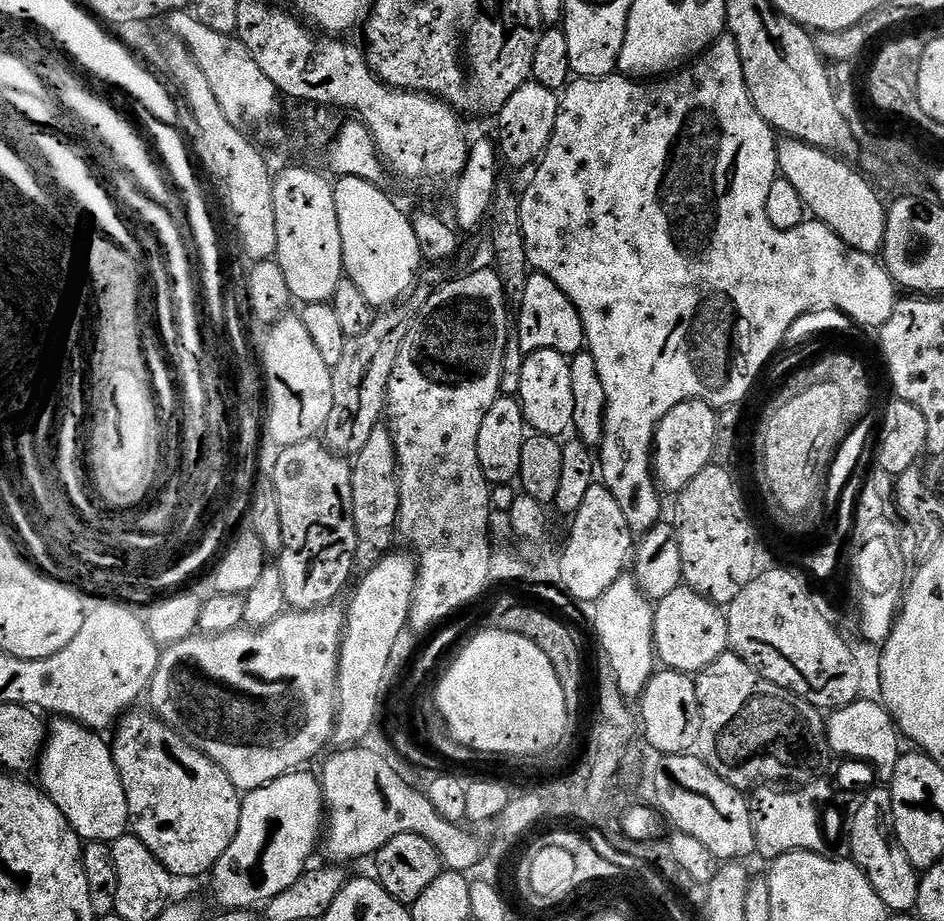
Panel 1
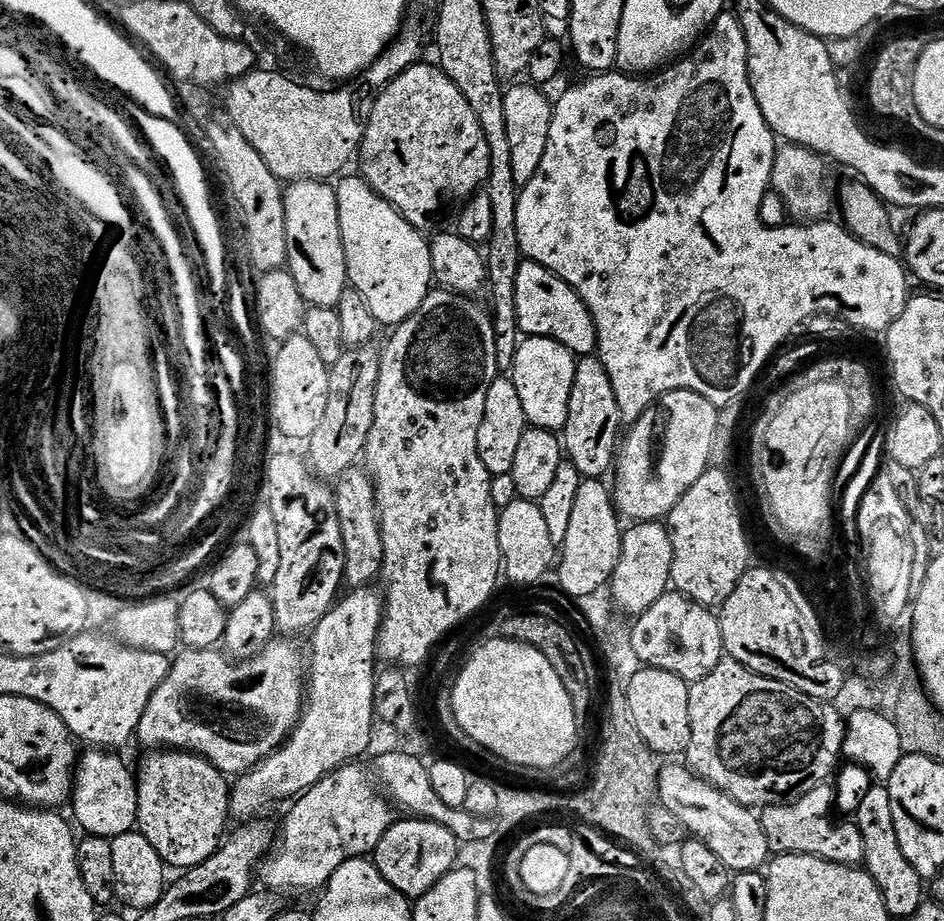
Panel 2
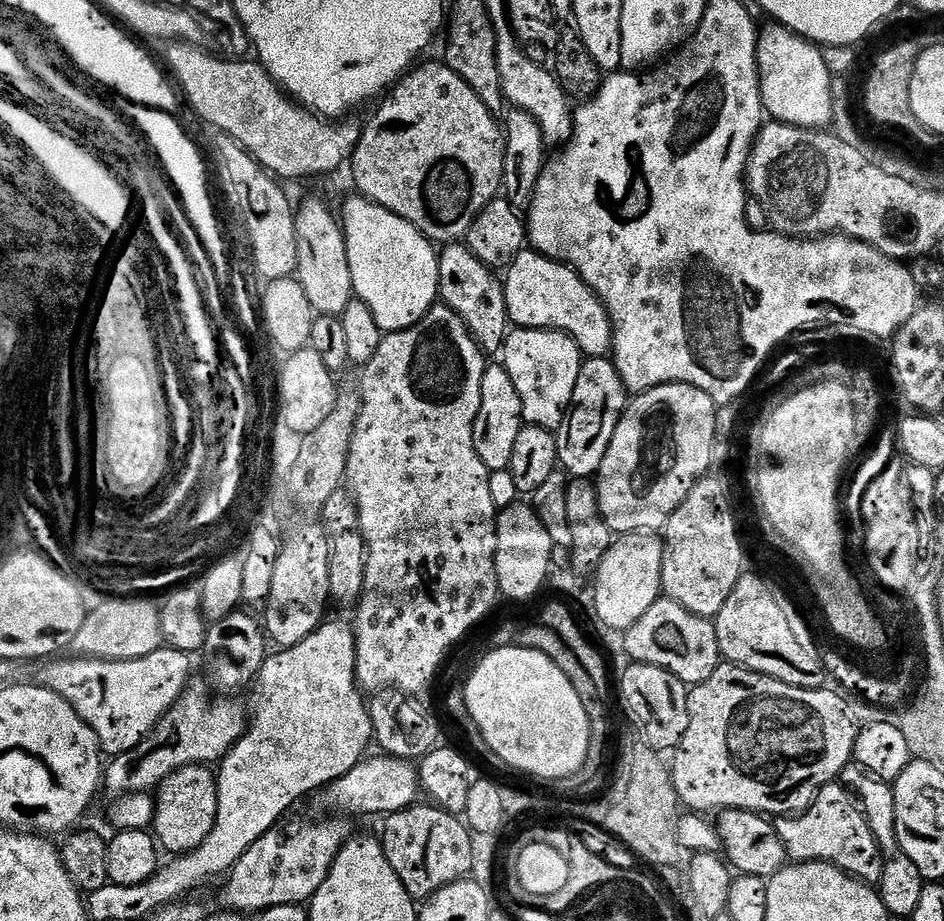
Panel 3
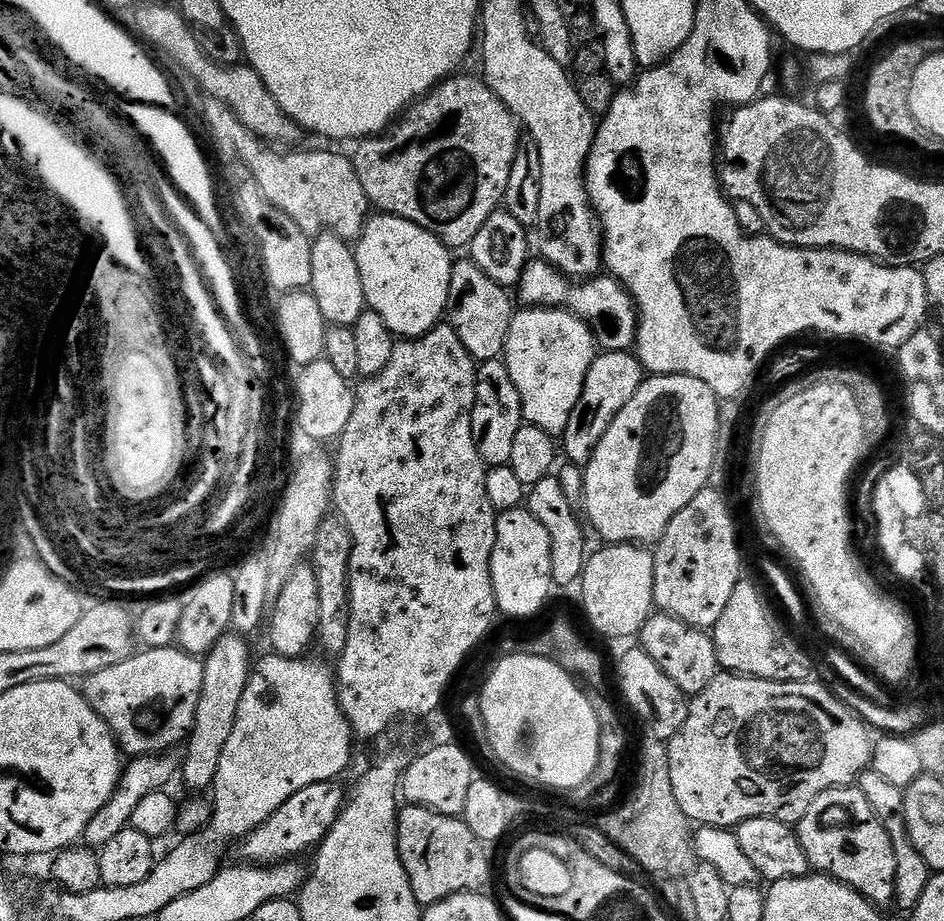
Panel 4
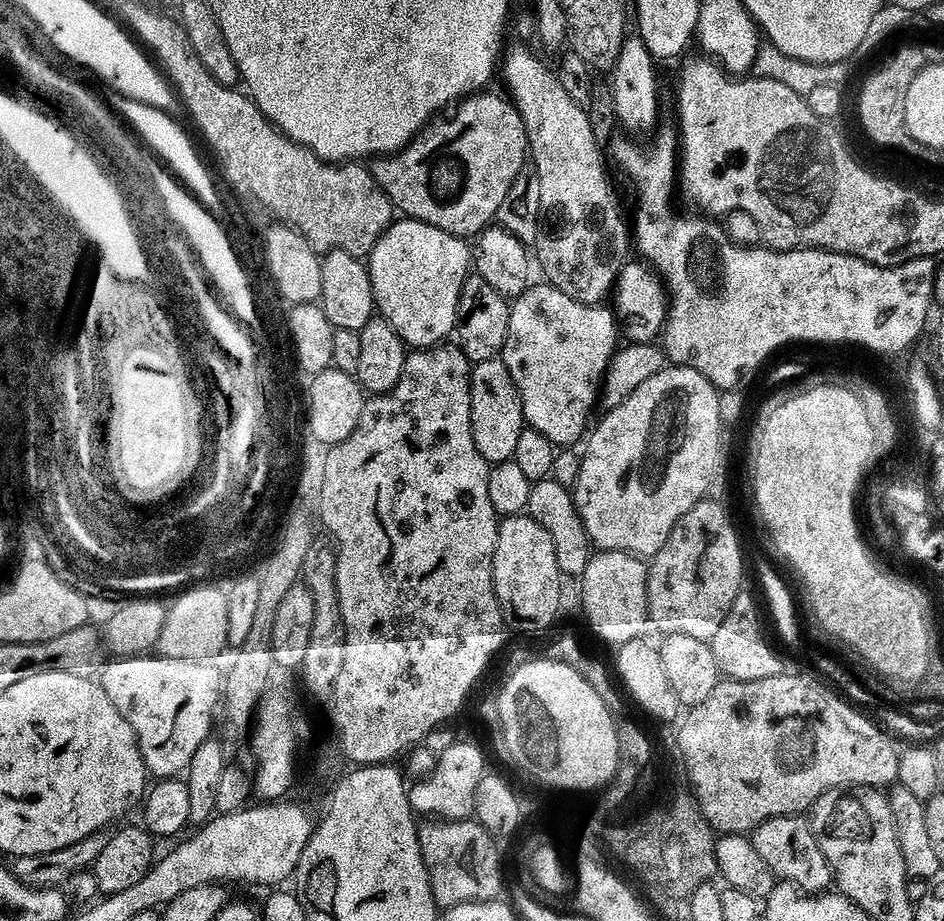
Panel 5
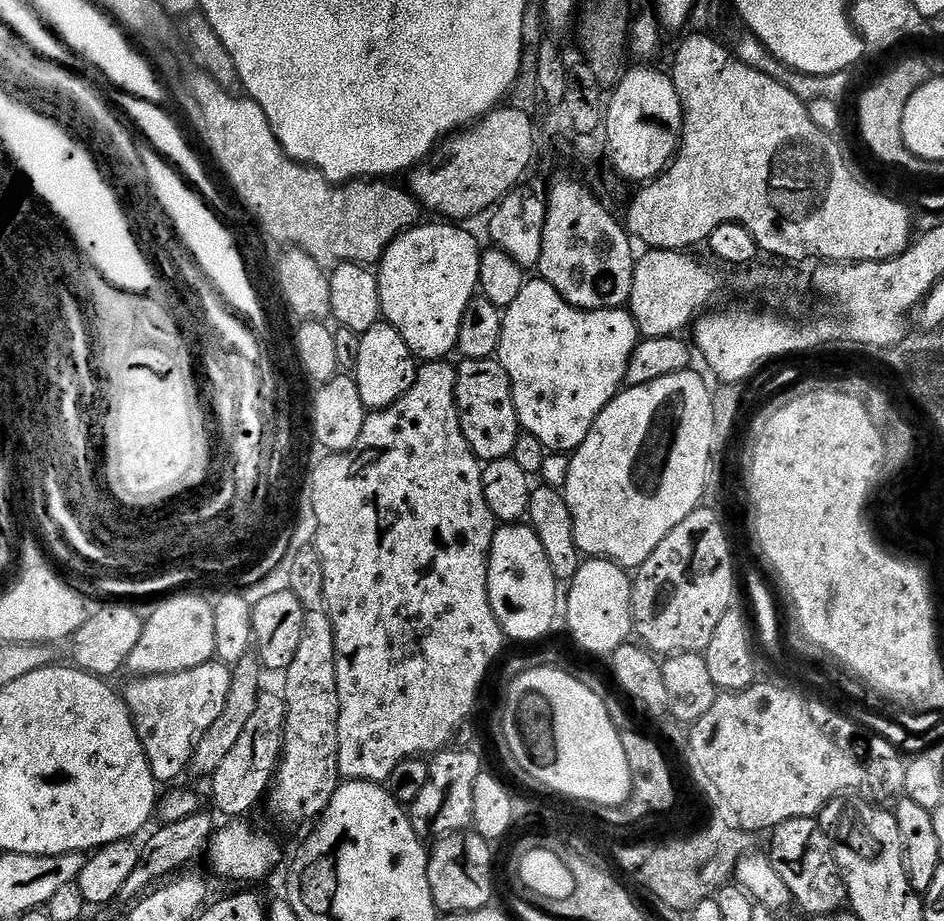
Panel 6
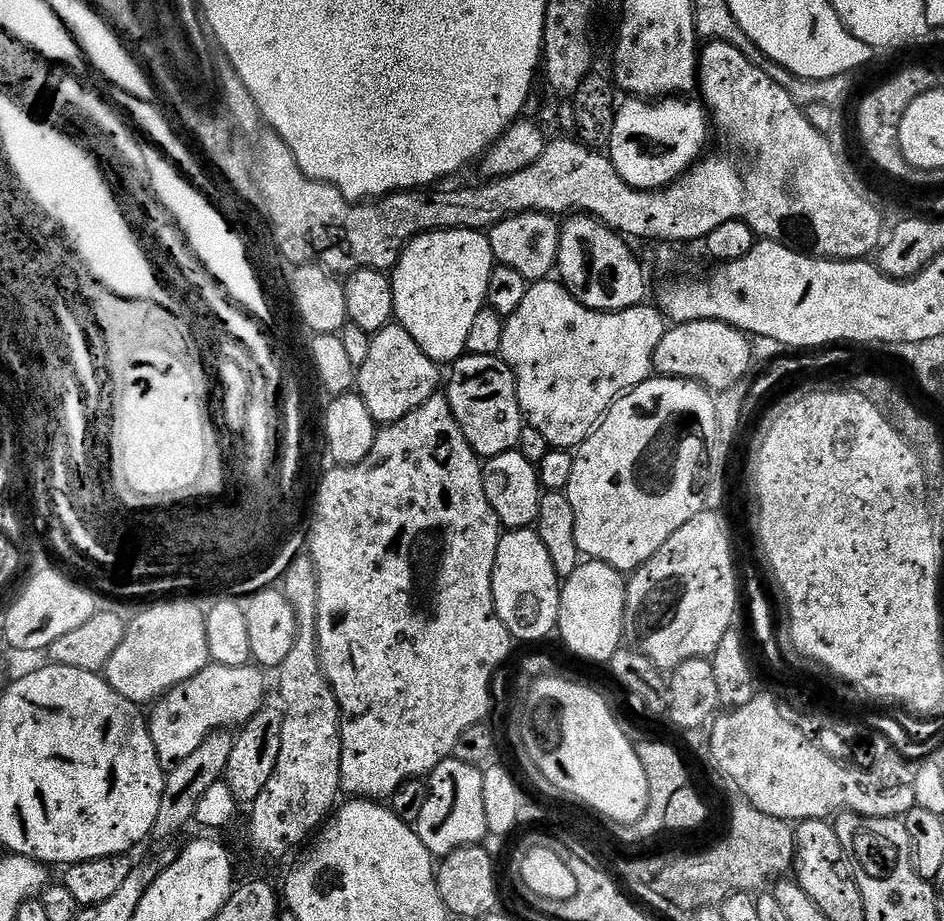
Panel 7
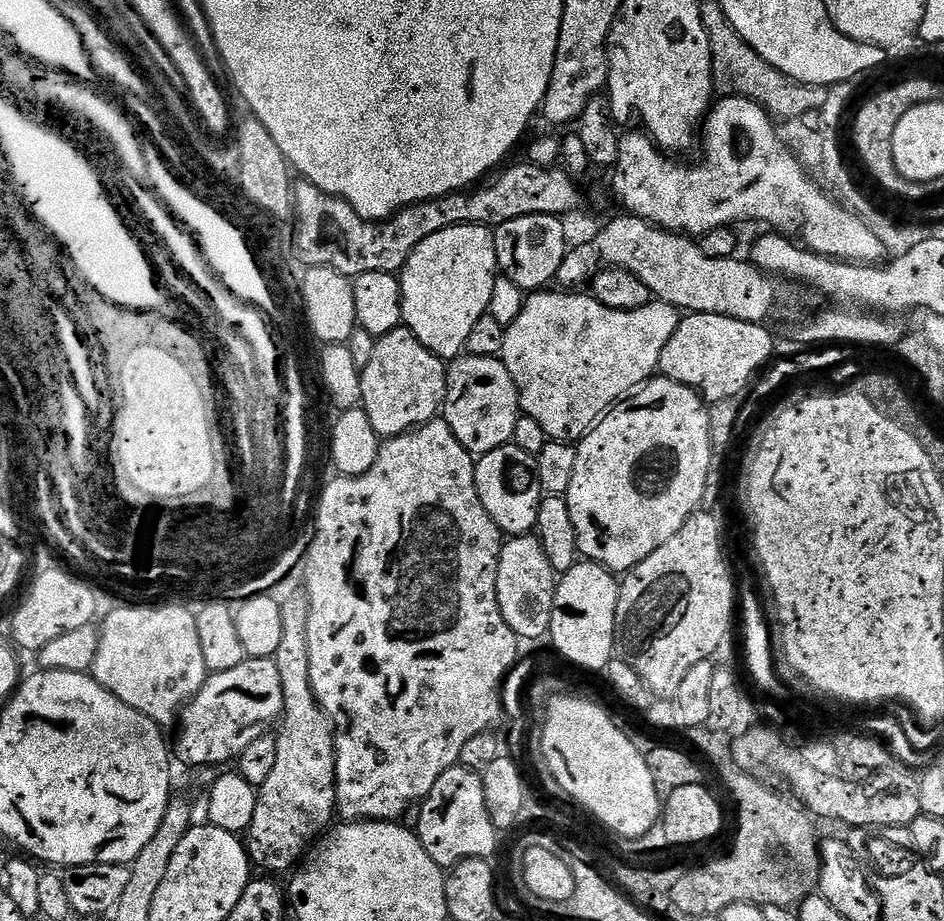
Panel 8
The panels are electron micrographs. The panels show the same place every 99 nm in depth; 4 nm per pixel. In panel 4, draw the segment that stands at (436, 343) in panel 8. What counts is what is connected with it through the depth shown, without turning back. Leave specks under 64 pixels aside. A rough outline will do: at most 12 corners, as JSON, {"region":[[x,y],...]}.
{"region":[[406,218],[355,241],[364,303],[393,336],[445,319],[454,256]]}

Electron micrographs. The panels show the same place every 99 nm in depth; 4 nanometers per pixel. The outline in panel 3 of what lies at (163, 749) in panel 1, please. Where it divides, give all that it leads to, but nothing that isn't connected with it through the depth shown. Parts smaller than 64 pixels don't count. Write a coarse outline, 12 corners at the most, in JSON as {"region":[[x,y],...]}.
{"region":[[192,764],[155,789],[151,831],[168,854],[214,830],[213,769]]}

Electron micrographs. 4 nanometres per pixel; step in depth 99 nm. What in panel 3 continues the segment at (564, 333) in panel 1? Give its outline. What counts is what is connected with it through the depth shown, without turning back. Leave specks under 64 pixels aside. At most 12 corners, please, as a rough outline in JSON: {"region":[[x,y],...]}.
{"region":[[520,252],[502,276],[508,319],[612,350],[606,306],[567,263]]}

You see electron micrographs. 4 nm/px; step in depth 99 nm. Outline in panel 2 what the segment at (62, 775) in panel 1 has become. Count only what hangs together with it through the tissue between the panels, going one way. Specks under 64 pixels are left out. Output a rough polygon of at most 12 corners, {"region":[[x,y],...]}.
{"region":[[112,750],[79,757],[70,809],[89,836],[137,827],[136,776]]}

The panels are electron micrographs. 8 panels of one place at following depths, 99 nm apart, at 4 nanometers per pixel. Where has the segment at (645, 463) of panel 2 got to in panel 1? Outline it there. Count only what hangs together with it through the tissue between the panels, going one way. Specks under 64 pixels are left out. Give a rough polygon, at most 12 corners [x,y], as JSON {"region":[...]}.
{"region":[[687,400],[662,418],[657,485],[679,494],[712,463],[717,409]]}

